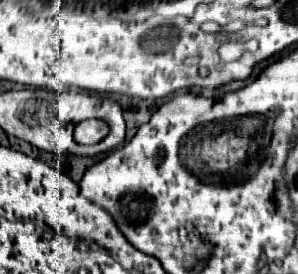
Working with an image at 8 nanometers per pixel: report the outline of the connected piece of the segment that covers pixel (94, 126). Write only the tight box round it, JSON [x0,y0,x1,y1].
[75,119,109,143]

